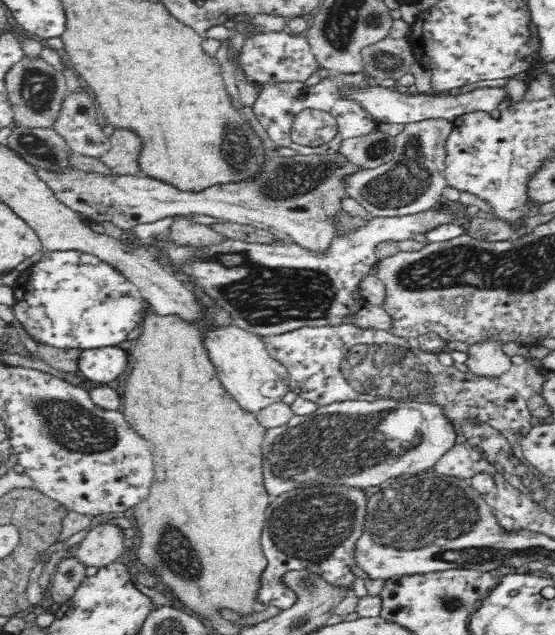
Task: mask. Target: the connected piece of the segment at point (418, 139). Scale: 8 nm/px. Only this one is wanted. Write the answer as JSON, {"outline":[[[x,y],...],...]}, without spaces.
{"outline":[[[444,119],[423,120],[420,123],[406,125],[395,137],[395,151],[390,162],[376,168],[362,169],[345,180],[348,196],[362,205],[372,217],[404,216],[438,208],[442,200],[442,190],[447,185],[444,176],[447,153],[445,146],[452,128],[453,124]]]}

